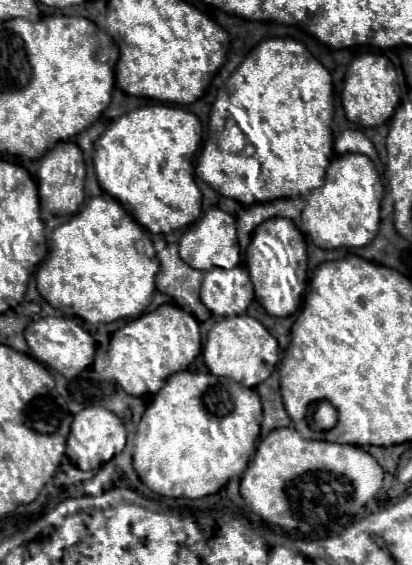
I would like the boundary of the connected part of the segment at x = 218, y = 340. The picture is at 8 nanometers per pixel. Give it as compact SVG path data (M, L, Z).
M247 314L221 318L213 324L207 334L207 344L203 348L203 360L211 374L231 378L241 386L255 388L265 382L279 362L279 346L277 340L259 324L255 318Z

